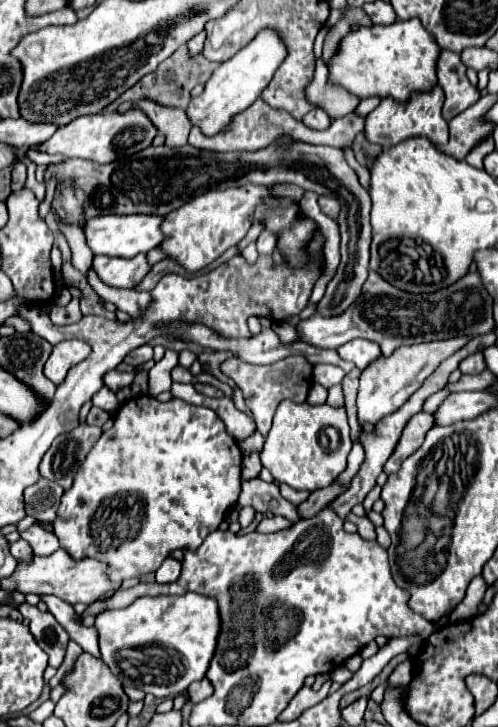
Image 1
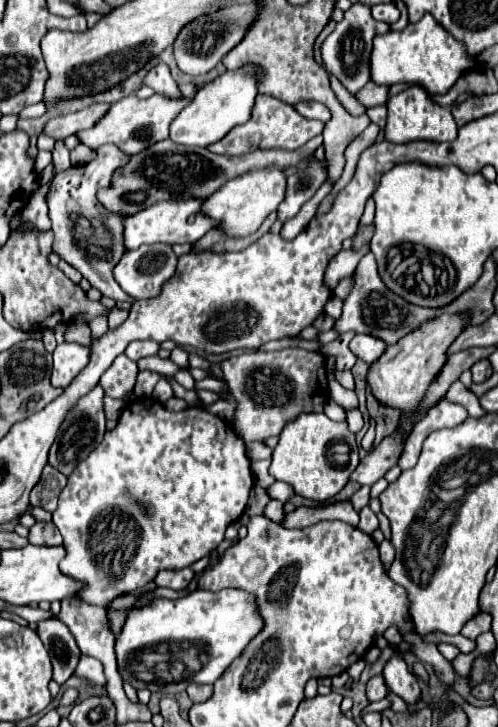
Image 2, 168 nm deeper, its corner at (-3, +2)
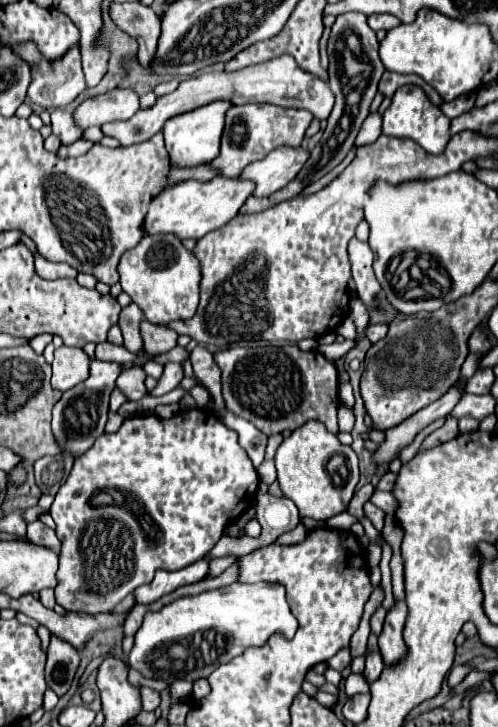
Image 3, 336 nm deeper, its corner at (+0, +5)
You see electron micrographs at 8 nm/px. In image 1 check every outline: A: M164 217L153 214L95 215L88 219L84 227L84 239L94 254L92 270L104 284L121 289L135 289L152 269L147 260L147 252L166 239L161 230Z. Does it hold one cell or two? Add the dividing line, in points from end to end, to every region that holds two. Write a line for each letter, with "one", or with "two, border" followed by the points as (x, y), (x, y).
A: two, border (145, 253), (137, 253), (130, 257), (104, 254), (94, 255)

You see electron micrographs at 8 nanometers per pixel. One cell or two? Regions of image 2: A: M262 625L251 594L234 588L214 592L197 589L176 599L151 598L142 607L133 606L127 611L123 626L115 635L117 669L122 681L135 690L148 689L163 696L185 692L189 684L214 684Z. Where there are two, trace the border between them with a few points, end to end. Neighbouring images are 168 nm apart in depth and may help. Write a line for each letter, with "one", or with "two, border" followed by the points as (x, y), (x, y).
A: one

